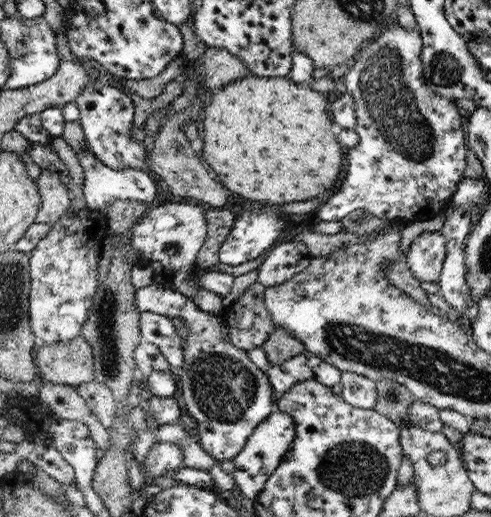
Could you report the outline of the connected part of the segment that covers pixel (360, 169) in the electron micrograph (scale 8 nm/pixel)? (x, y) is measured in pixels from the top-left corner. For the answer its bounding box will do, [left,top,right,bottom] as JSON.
[317,20,467,224]

